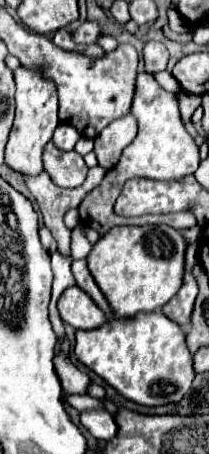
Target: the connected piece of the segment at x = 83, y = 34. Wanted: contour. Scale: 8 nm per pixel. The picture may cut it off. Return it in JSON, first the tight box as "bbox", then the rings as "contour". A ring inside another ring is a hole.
{"bbox":[72,21,102,43],"contour":[[[86,21],[86,23],[82,23],[72,35],[74,35],[74,39],[76,39],[78,43],[96,43],[96,39],[98,39],[100,33],[102,33],[102,31],[100,31],[98,23]]]}

